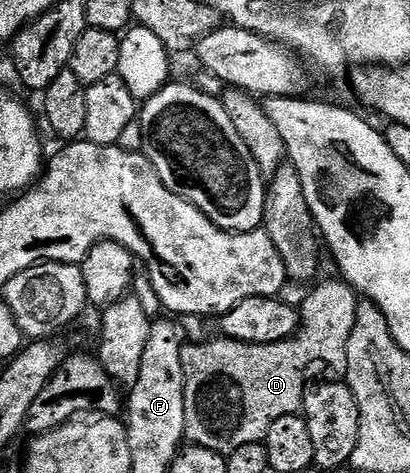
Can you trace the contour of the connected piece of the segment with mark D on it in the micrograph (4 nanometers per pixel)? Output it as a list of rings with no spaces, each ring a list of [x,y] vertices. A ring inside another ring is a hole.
[[[341,280],[335,282],[319,281],[317,285],[309,291],[307,299],[300,307],[300,321],[298,323],[298,333],[295,337],[285,338],[283,342],[273,342],[272,344],[252,344],[251,342],[241,342],[235,338],[218,336],[218,339],[207,340],[197,344],[186,344],[182,347],[182,367],[184,368],[184,420],[186,421],[186,438],[195,446],[203,446],[212,452],[223,456],[231,454],[236,448],[241,448],[243,444],[252,444],[253,442],[262,442],[265,439],[268,428],[280,420],[280,416],[289,414],[298,414],[302,408],[302,397],[306,395],[308,381],[306,382],[306,369],[313,362],[330,362],[330,366],[335,370],[335,375],[345,375],[346,365],[348,364],[348,339],[352,336],[352,328],[356,328],[356,312],[360,295],[358,291],[352,289],[350,285]]]

